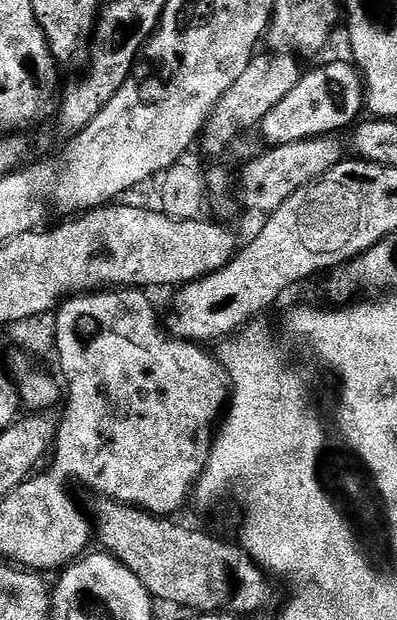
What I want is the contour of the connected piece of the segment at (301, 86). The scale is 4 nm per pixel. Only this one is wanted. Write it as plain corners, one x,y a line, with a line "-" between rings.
346,63
323,64
312,72
304,71
297,86
293,86
293,90
289,90
289,94
285,94
269,114
265,114
261,133
268,140
268,145
312,140
314,136
330,137
339,134
335,132
342,128
350,129
360,119
359,111
362,113
365,108
363,78
354,63

